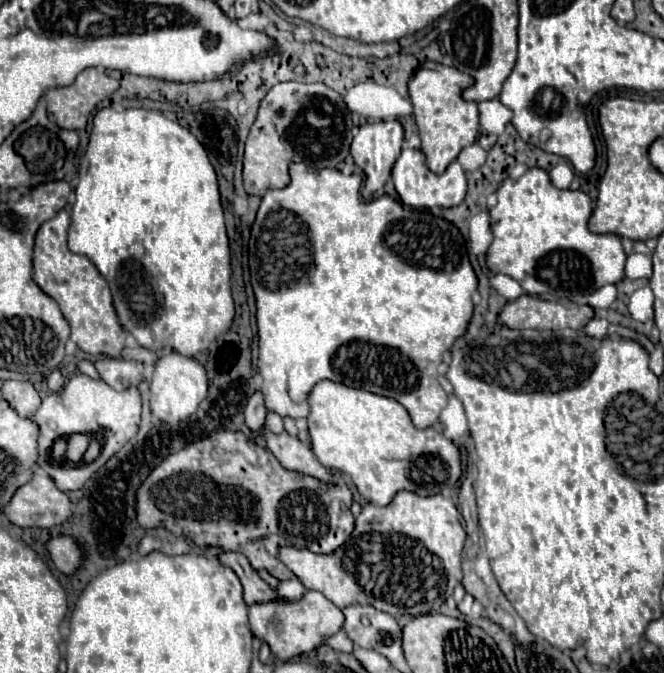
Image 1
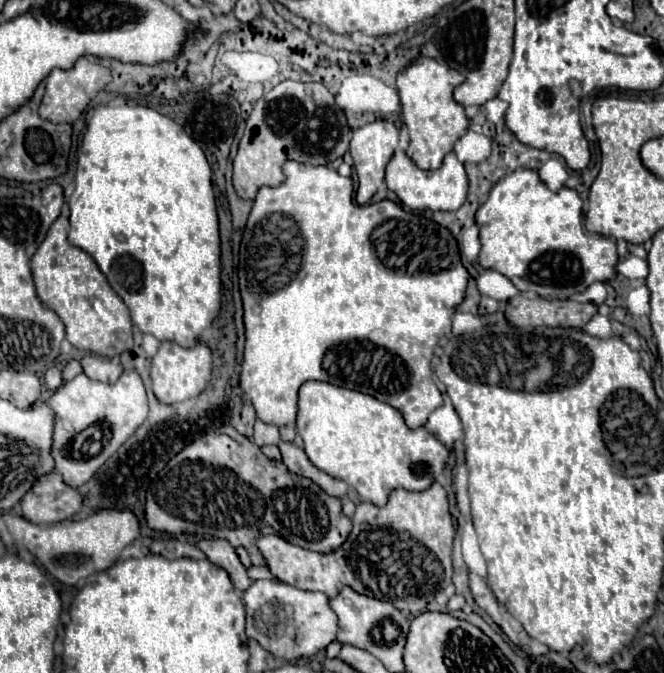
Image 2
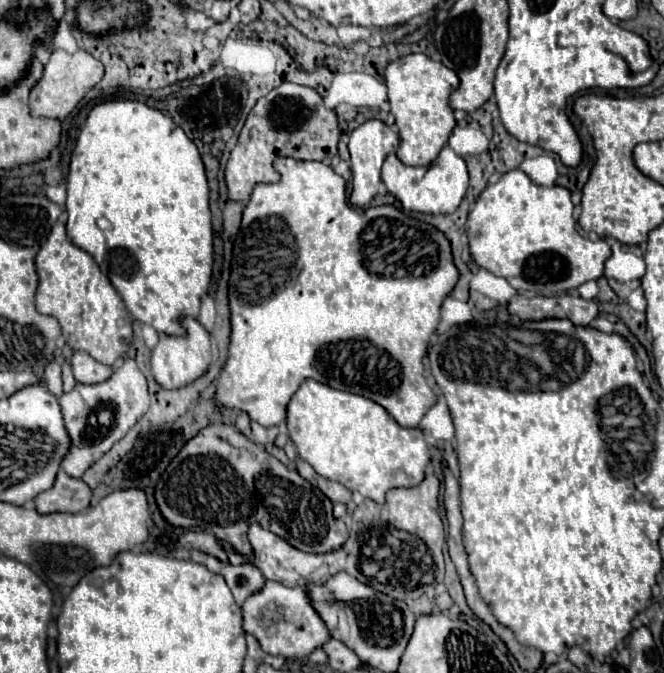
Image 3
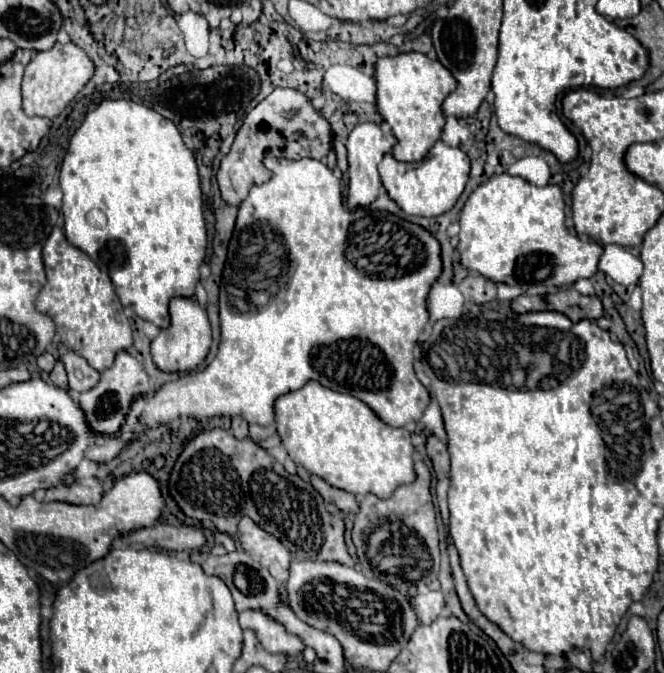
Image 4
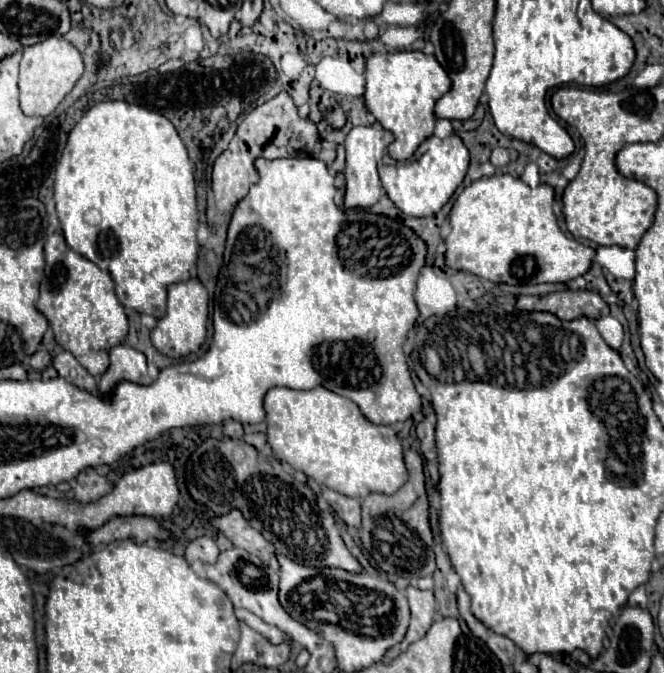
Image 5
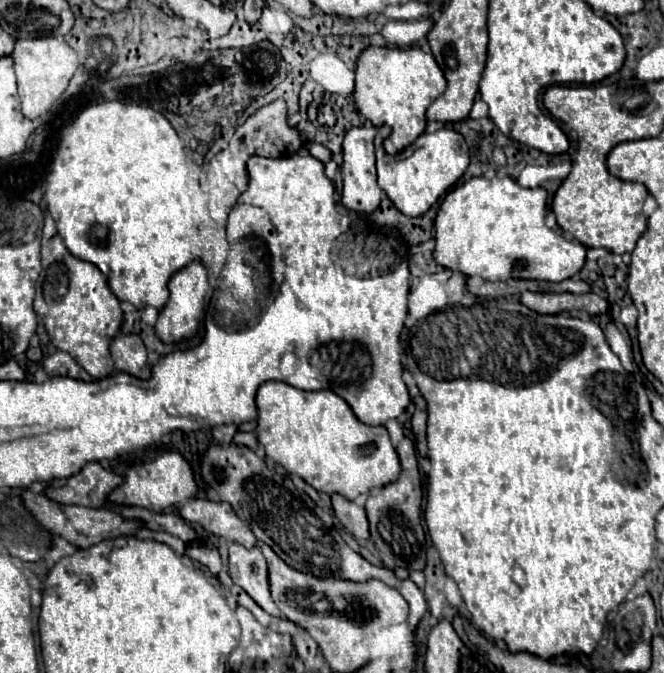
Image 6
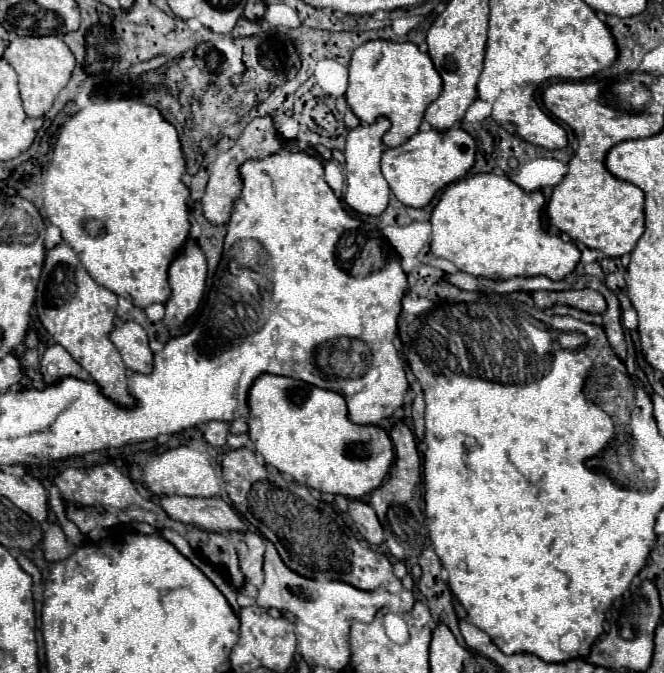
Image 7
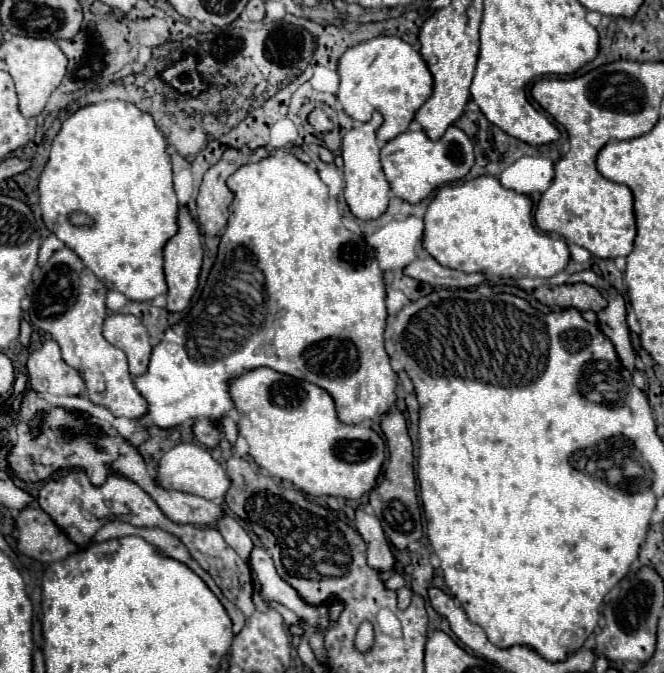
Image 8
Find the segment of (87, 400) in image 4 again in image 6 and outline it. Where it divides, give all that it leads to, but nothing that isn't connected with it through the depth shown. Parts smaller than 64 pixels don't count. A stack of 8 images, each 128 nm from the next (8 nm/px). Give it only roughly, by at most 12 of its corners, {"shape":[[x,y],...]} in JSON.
{"shape":[[136,334],[116,336],[116,372],[150,378],[146,346]]}

